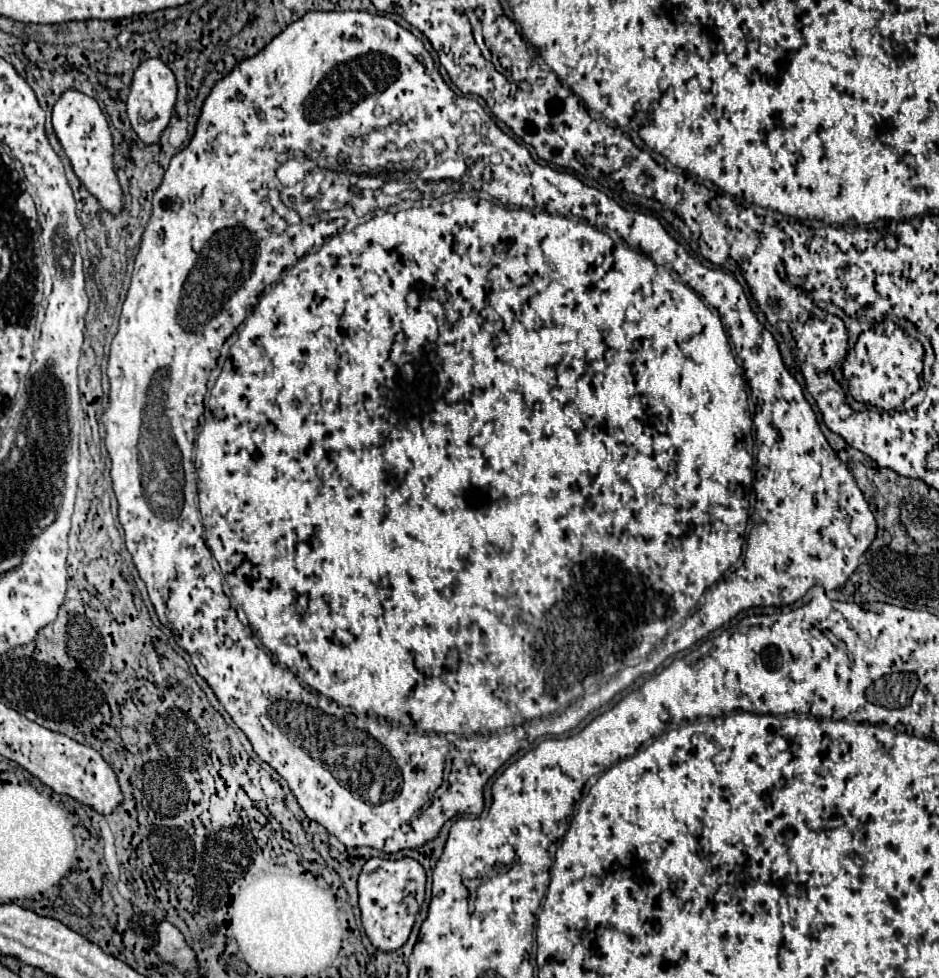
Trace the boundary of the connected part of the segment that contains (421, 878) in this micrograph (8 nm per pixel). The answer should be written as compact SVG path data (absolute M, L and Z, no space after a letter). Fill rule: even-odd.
M372 857L366 861L358 879L360 911L364 931L376 949L390 953L400 949L408 941L416 915L424 903L424 891L426 891L426 871L418 861L382 859L382 857Z

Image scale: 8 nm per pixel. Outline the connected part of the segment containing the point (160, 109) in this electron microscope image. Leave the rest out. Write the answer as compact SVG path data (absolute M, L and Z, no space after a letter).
M146 59L134 73L134 81L128 95L128 119L134 133L146 145L156 145L162 131L168 127L176 103L176 79L174 73L160 59Z

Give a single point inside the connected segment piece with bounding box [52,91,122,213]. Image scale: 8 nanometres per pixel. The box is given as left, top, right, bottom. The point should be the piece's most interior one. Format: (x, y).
(82, 130)

